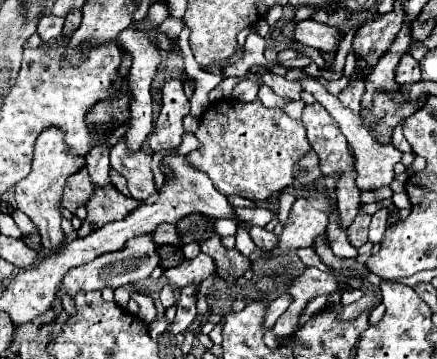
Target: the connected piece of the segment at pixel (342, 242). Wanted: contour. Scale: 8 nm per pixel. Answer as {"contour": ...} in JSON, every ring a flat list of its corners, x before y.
{"contour":[[339,212,329,217,326,235,333,253,340,258,353,258,358,255,356,248,349,242,347,233,341,228]]}

